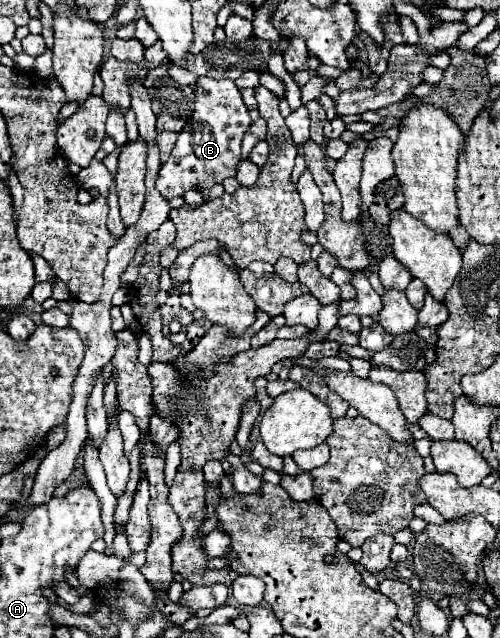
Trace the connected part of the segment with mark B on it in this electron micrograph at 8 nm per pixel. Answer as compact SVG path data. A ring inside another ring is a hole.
M200 77L194 85L194 95L192 117L178 133L168 161L158 171L156 189L166 199L182 197L190 189L204 191L222 183L226 177L234 177L240 161L240 143L252 123L242 95L230 79L216 81L212 77Z

